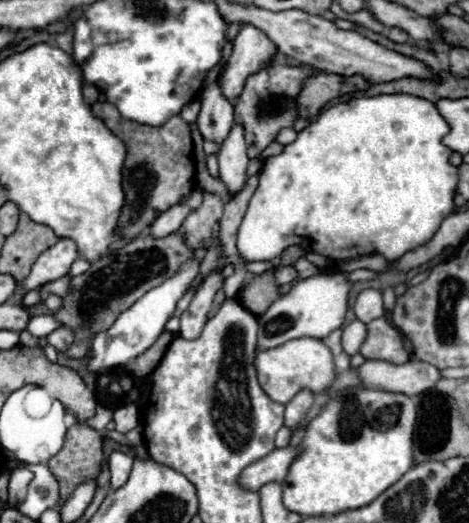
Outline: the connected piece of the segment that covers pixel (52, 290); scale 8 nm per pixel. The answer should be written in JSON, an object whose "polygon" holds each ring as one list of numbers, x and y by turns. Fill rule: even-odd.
{"polygon":[[65,275,65,277,57,279,57,281,51,281,51,283,41,285,41,287,39,287,39,293,41,293,41,303,45,303,45,299,47,299,49,295,59,295,59,297,65,297,65,295,67,295,67,289,69,289,69,281,71,281,71,277,69,277,69,275]]}

